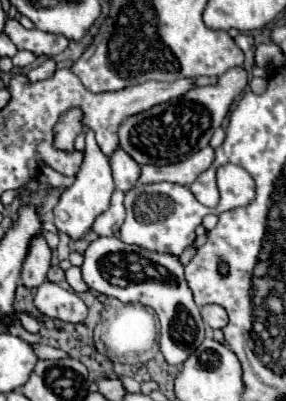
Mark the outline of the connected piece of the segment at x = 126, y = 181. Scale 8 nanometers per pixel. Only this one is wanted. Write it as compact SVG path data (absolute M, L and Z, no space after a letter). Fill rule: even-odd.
M120 146L110 156L110 166L112 166L112 176L118 190L128 192L130 188L136 186L136 180L140 176L140 166L132 160L130 154L122 152Z

